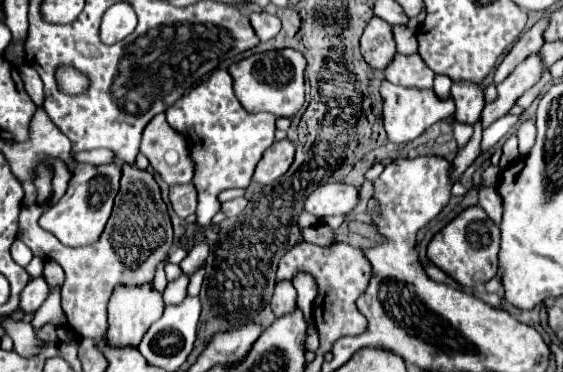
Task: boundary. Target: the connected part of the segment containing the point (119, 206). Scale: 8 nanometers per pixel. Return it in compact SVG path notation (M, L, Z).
M126 164L122 168L120 192L116 194L114 210L102 236L94 244L80 248L68 248L50 232L42 230L38 226L40 212L42 210L36 208L36 204L22 206L18 238L32 250L34 256L44 256L46 260L54 260L64 268L66 280L62 284L62 310L68 324L80 336L100 340L108 330L106 306L114 286L152 282L156 264L168 254L174 242L172 222L166 204L160 198L160 188L150 172Z

